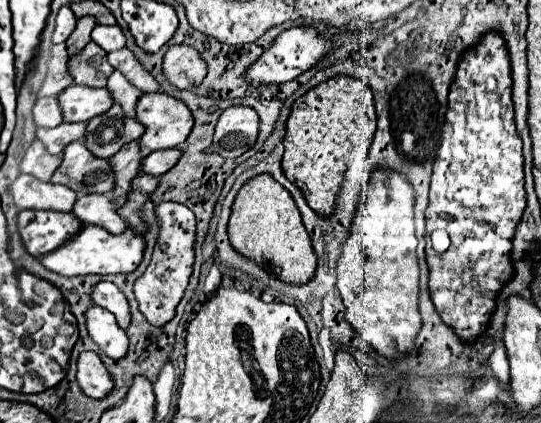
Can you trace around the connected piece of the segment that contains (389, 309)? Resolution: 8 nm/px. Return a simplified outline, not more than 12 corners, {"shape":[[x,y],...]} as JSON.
{"shape":[[370,172],[336,266],[346,320],[382,356],[414,348],[414,188]]}

